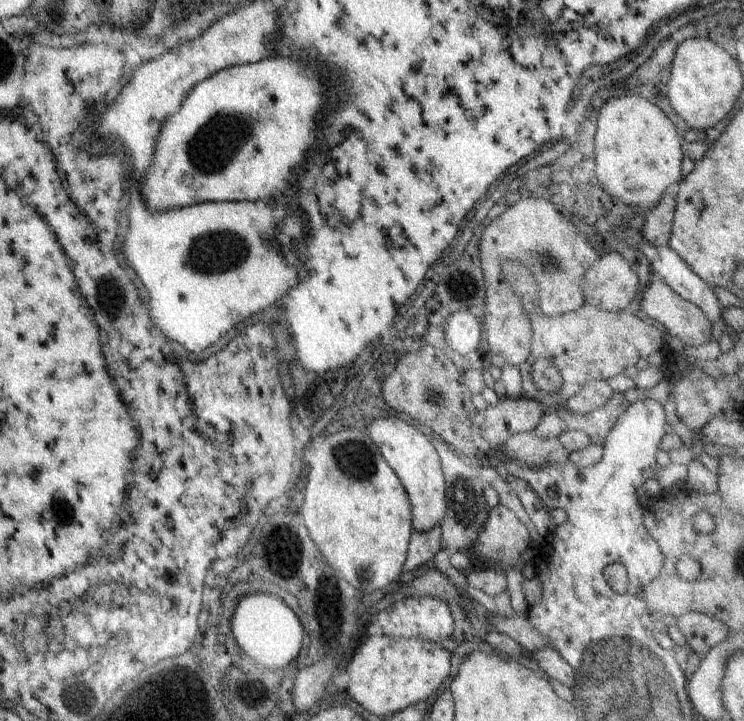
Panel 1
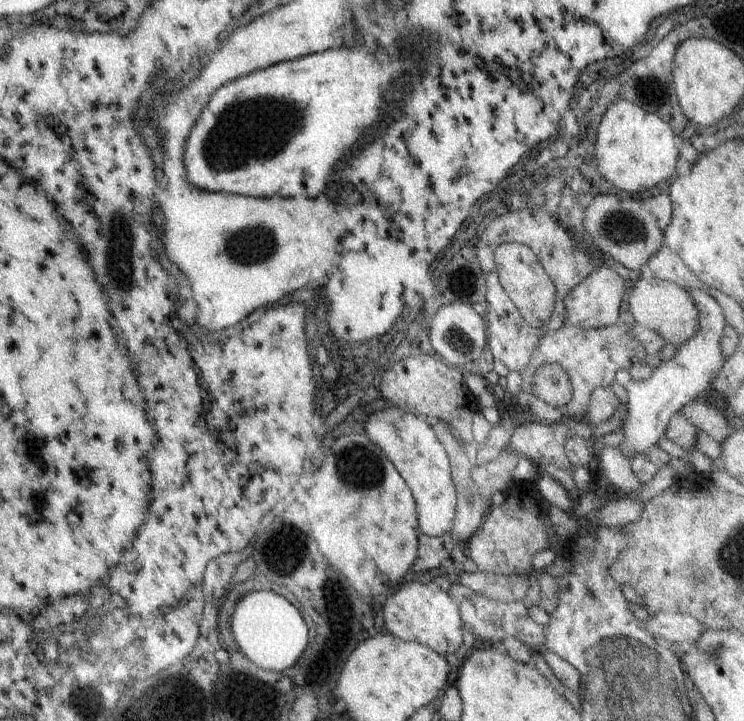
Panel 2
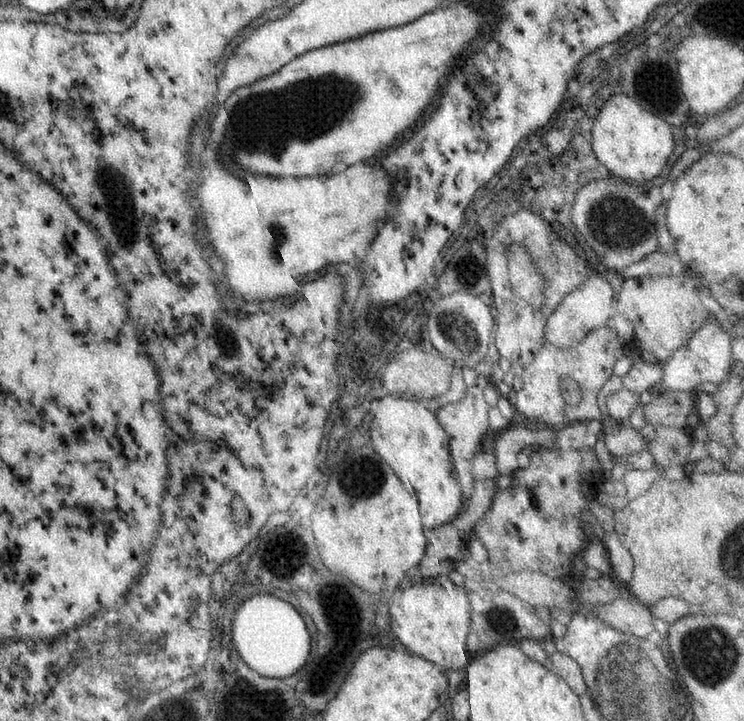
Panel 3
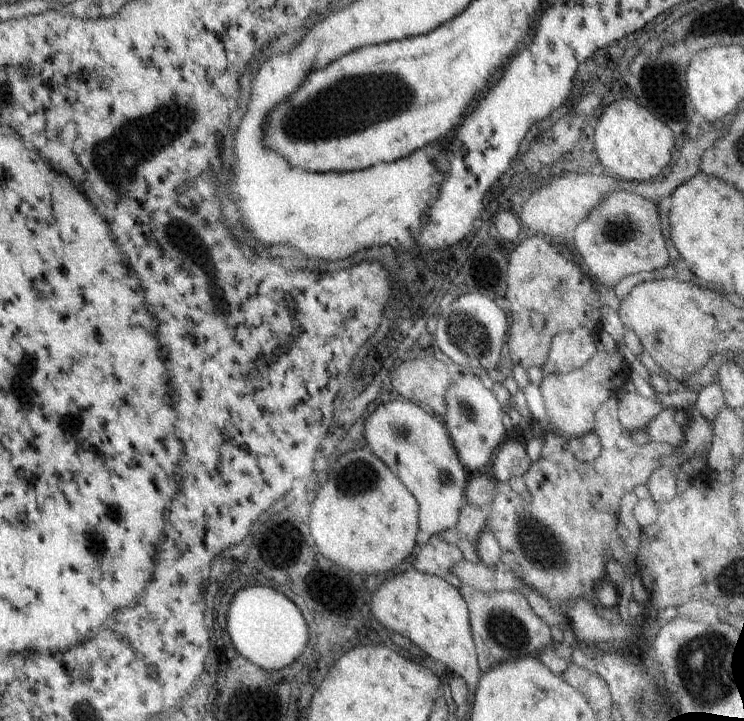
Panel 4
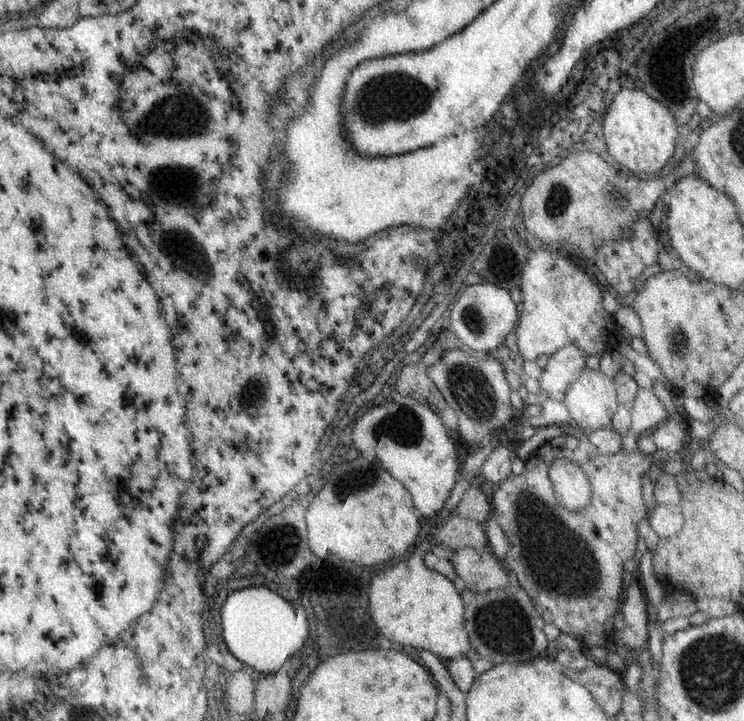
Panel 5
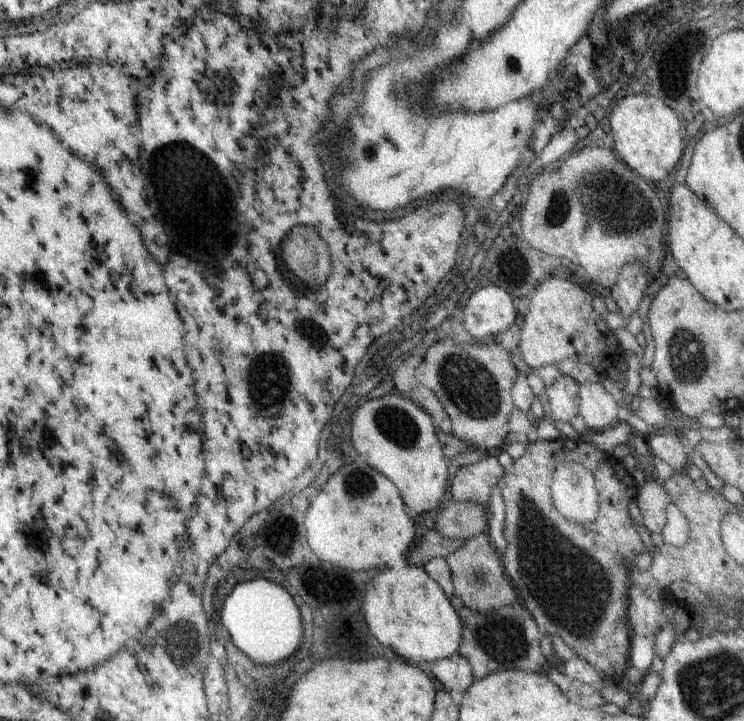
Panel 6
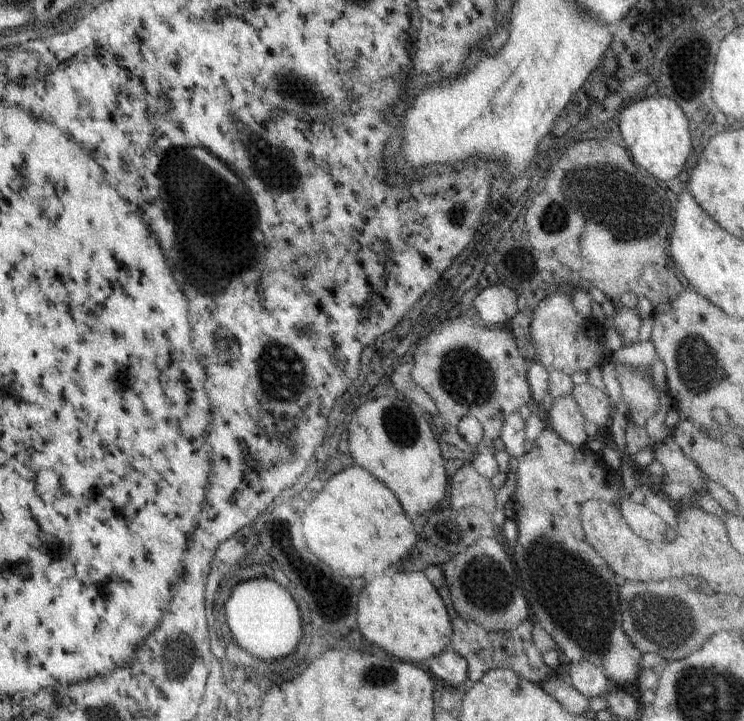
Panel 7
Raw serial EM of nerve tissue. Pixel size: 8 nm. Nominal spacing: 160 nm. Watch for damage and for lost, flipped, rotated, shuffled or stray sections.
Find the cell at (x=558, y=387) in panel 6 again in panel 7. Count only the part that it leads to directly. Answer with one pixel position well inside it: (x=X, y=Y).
(x=563, y=416)

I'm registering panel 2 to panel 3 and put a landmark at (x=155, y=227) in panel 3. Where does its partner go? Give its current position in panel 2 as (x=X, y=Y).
(x=152, y=220)

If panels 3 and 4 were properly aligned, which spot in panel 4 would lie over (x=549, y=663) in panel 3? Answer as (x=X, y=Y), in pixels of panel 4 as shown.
(x=552, y=670)

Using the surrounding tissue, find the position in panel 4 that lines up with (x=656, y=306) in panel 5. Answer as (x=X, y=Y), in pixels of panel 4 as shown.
(x=654, y=311)

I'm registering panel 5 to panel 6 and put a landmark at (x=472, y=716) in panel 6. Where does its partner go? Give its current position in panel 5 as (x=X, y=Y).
(x=474, y=711)

